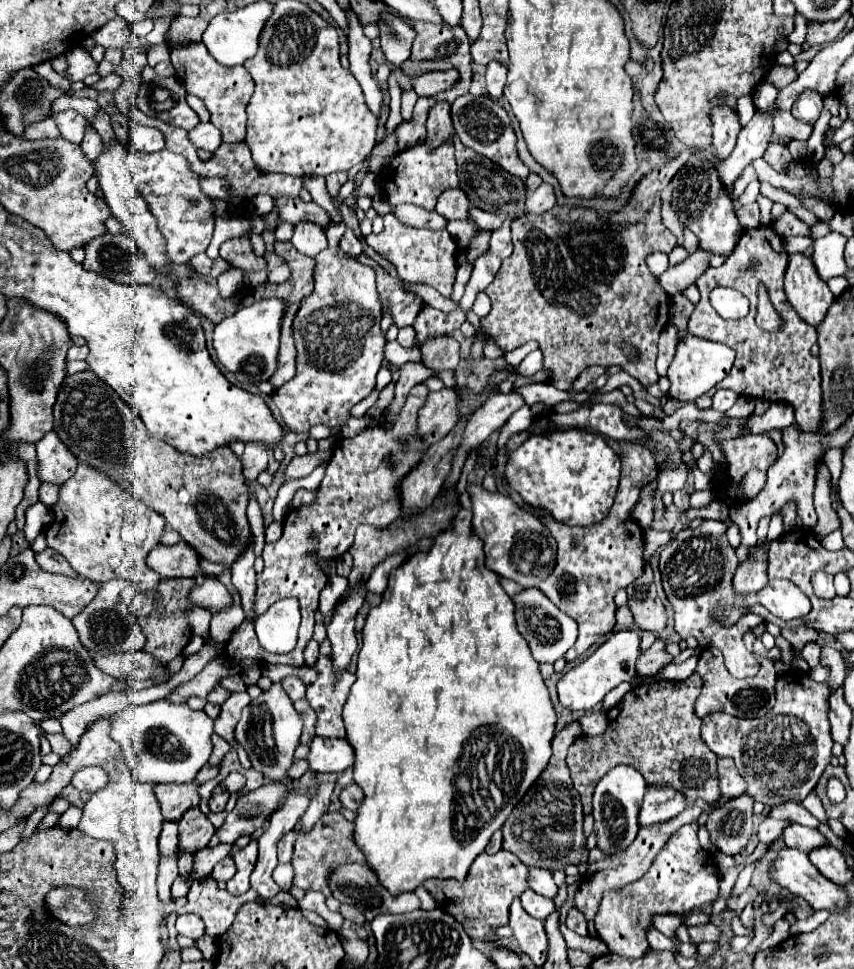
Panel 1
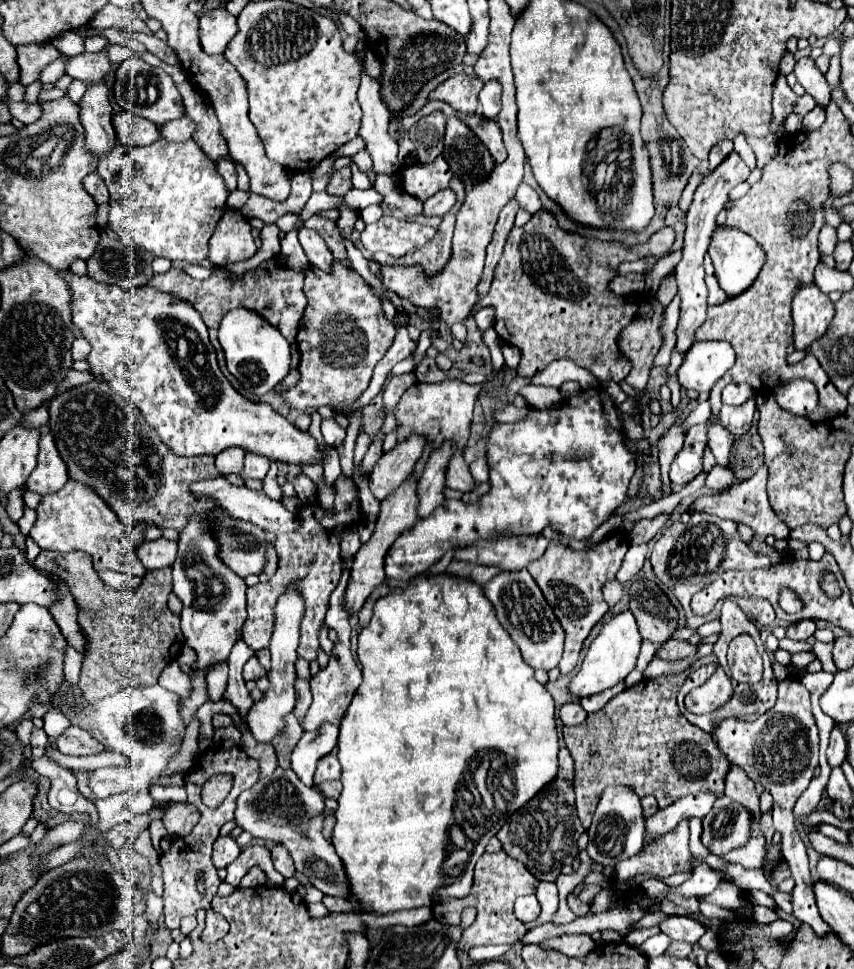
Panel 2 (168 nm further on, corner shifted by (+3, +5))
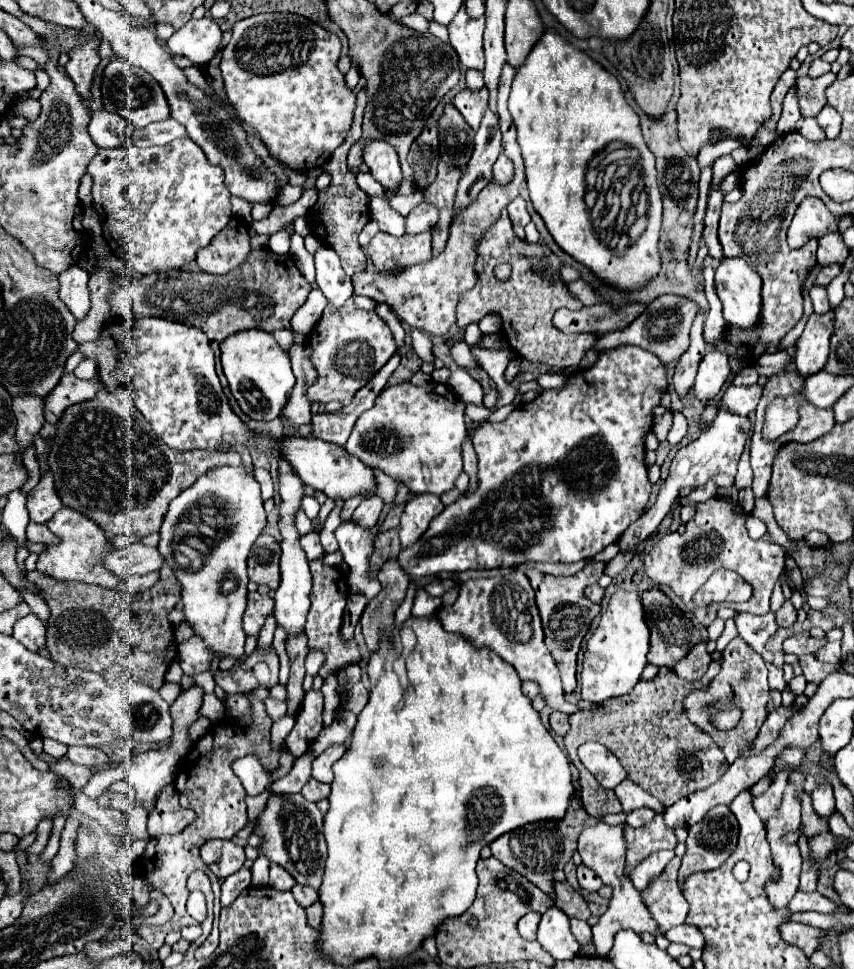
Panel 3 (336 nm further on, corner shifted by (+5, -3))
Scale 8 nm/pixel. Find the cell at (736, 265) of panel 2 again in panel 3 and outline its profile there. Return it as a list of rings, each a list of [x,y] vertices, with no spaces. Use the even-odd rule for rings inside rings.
[[[722,258],[716,268],[716,294],[724,306],[724,318],[728,324],[738,328],[752,328],[760,314],[760,288],[762,280],[760,276],[740,258]]]

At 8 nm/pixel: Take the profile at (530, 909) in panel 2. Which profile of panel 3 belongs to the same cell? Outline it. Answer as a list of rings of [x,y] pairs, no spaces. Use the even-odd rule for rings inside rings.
[[[528,912],[526,916],[522,916],[520,922],[518,922],[518,932],[520,932],[520,936],[526,938],[526,940],[534,940],[534,938],[536,938],[538,922],[540,922],[540,914],[538,914],[538,912]]]

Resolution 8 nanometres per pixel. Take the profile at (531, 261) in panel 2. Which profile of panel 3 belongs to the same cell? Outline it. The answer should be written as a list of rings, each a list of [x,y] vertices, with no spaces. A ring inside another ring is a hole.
[[[502,212],[500,220],[484,234],[480,242],[478,254],[478,284],[468,290],[458,306],[458,326],[464,330],[472,322],[480,322],[486,314],[498,314],[502,318],[502,334],[508,346],[522,358],[532,364],[548,364],[548,366],[578,366],[582,356],[594,346],[598,334],[584,332],[578,336],[562,336],[560,330],[552,326],[552,316],[558,308],[580,310],[582,302],[568,292],[566,282],[560,278],[562,258],[558,258],[546,242],[530,244],[520,240],[512,232],[512,224],[508,214]],[[498,264],[510,264],[512,272],[508,280],[498,280],[494,268]]]

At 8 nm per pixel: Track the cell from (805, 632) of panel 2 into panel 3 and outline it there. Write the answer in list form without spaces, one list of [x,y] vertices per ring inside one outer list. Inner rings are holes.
[[[800,632],[784,640],[784,652],[792,652],[796,656],[814,654],[816,650],[818,650],[818,638],[814,638],[810,632]]]

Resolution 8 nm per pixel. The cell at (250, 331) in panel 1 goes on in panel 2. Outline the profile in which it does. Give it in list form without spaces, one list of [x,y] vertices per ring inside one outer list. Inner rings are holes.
[[[244,308],[228,312],[218,328],[218,340],[226,354],[228,370],[248,392],[256,396],[264,396],[274,390],[274,386],[290,372],[290,342],[278,332],[278,328],[270,326],[256,312]]]

